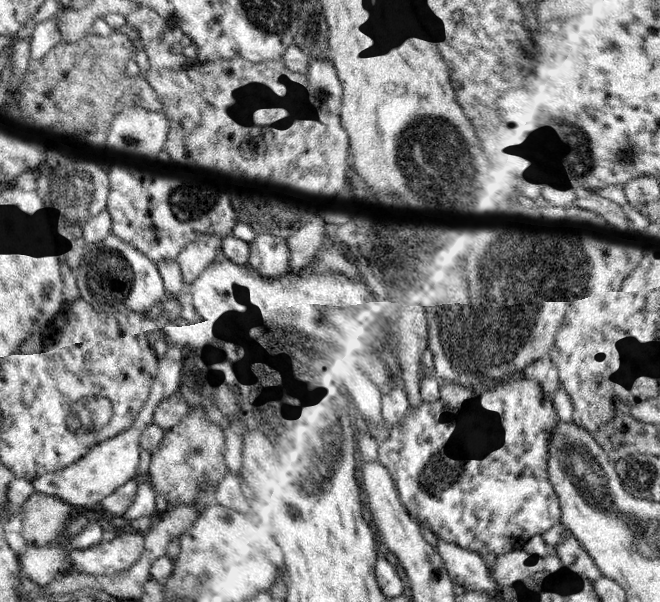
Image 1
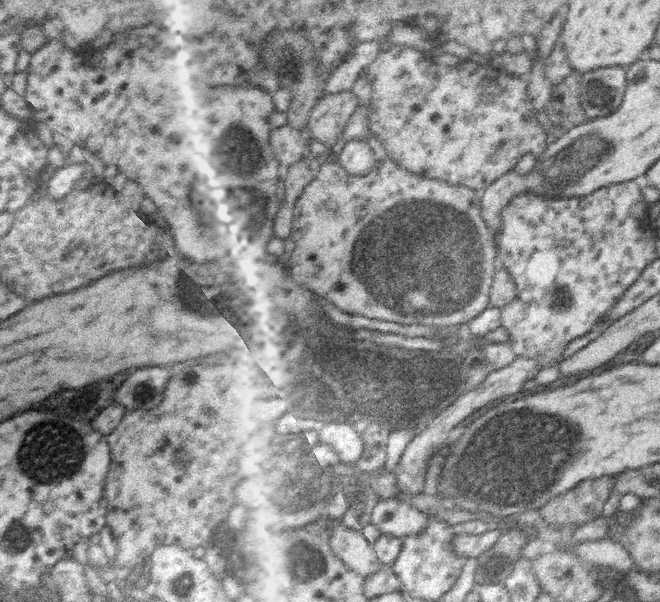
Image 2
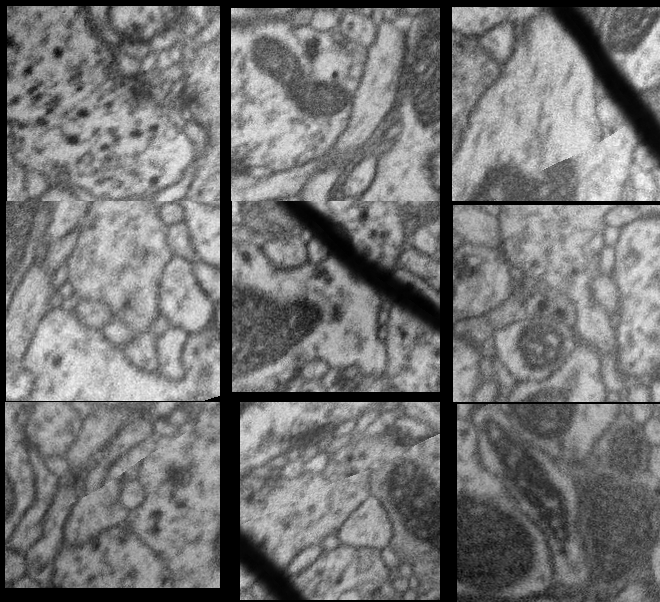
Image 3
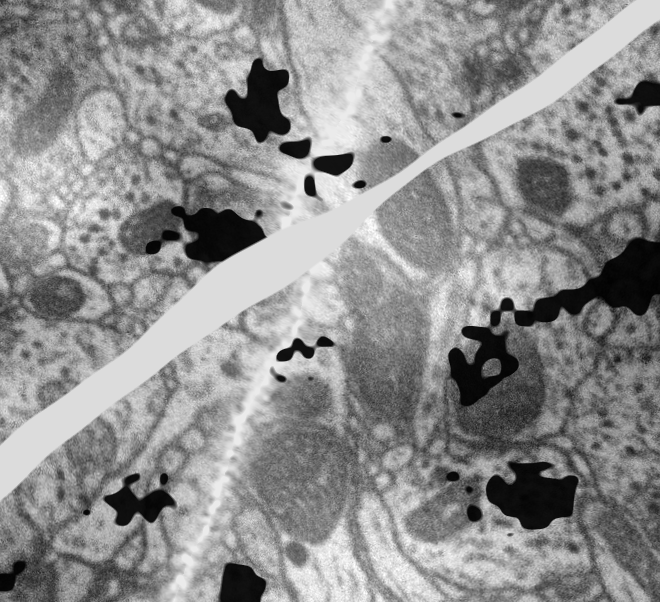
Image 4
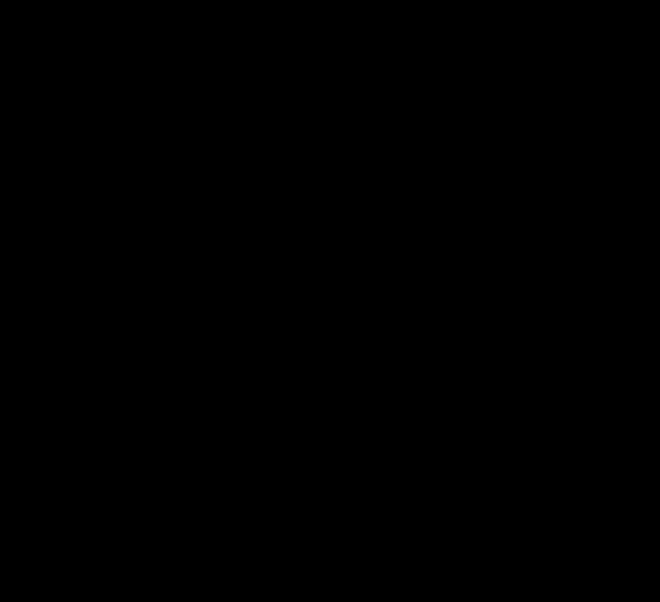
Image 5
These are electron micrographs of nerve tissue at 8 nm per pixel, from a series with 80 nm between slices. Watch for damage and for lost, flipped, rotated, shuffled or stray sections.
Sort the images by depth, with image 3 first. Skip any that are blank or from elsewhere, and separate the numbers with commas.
3, 4, 1, 2

